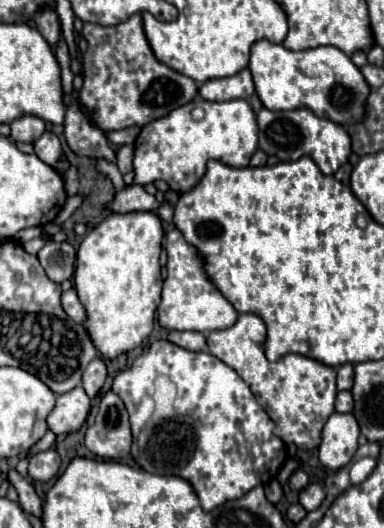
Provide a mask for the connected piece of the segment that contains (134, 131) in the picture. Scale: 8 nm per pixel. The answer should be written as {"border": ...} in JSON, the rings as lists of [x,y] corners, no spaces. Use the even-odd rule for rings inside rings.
{"border":[[[127,127],[127,129],[121,129],[121,131],[111,131],[111,133],[107,133],[107,139],[111,141],[111,143],[115,143],[115,145],[127,145],[127,143],[133,143],[135,141],[135,137],[139,135],[139,127]]]}

